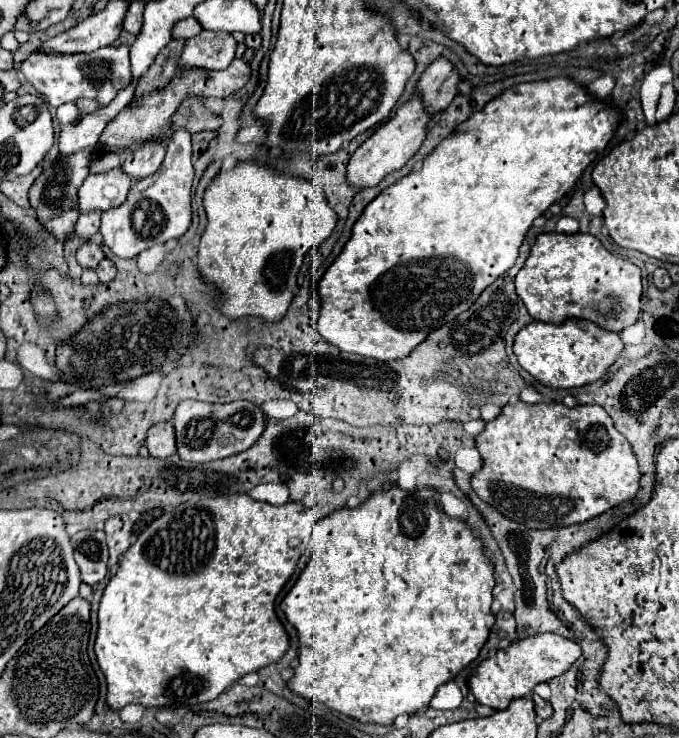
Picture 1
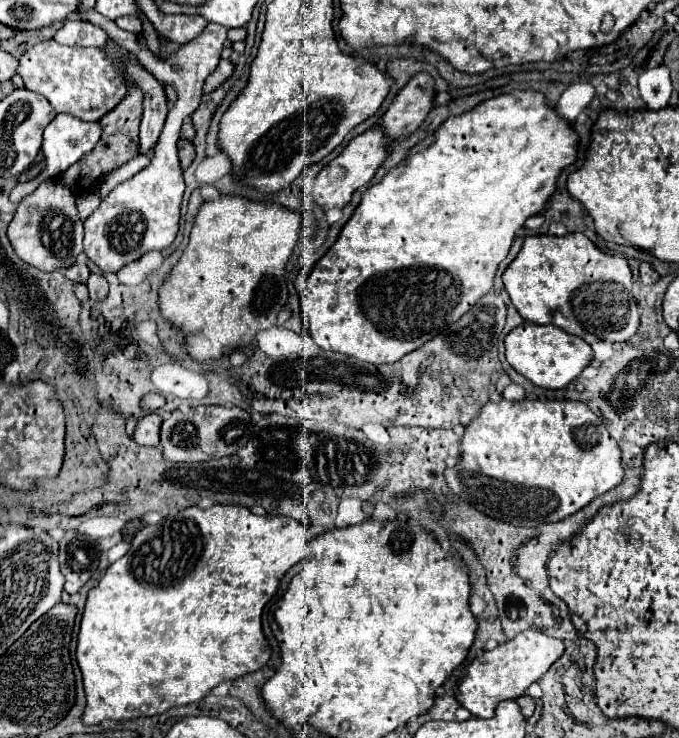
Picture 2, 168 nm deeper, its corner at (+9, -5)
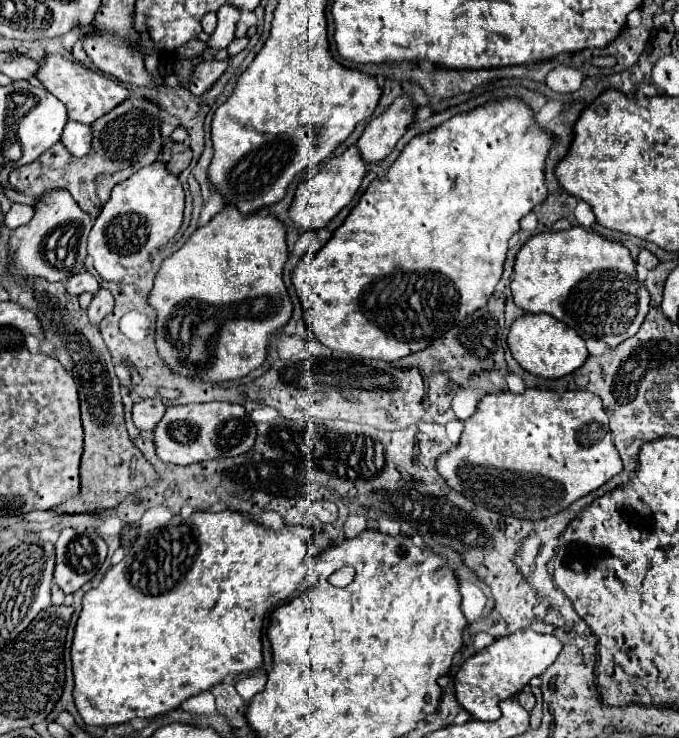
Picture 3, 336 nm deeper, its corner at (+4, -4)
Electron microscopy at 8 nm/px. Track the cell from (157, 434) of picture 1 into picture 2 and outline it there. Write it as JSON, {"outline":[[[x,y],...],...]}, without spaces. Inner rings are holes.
{"outline":[[[145,415],[139,419],[135,429],[135,443],[143,447],[157,447],[159,445],[159,431],[161,431],[161,417],[159,415]]]}

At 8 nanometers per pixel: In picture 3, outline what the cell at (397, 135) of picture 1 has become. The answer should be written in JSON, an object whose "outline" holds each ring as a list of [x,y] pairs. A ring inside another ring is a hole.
{"outline":[[[350,146],[344,154],[340,156],[334,156],[330,158],[322,168],[320,172],[310,178],[308,182],[300,184],[296,194],[294,194],[294,202],[288,210],[290,214],[290,220],[294,222],[294,226],[298,226],[302,232],[308,232],[308,230],[318,230],[318,228],[324,228],[350,200],[352,196],[356,194],[364,174],[366,174],[366,164],[360,162],[360,152],[356,146]]]}

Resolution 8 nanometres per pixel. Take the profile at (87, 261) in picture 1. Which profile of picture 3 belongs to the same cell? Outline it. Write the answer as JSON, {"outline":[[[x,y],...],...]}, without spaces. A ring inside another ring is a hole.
{"outline":[[[80,272],[80,274],[76,274],[76,276],[72,276],[66,284],[64,284],[64,288],[68,290],[68,294],[72,294],[72,296],[80,296],[80,294],[84,294],[84,292],[96,292],[98,290],[98,282],[96,282],[96,278],[90,274],[90,272]]]}

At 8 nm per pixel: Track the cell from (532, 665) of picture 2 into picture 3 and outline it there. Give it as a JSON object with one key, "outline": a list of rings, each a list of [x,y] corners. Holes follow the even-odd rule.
{"outline":[[[530,628],[516,630],[514,634],[496,638],[490,646],[470,656],[458,670],[454,688],[456,698],[464,710],[468,710],[476,720],[498,720],[498,702],[514,698],[532,678],[540,676],[560,654],[562,642],[550,634],[538,634]]]}

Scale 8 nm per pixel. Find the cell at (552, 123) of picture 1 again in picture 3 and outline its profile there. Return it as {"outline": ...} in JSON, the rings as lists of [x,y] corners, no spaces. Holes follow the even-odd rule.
{"outline":[[[512,98],[490,102],[470,112],[456,114],[444,124],[440,124],[438,128],[414,136],[404,146],[404,150],[400,152],[396,162],[390,166],[386,176],[370,182],[370,186],[360,196],[358,204],[352,208],[348,218],[334,230],[332,238],[318,250],[318,254],[314,254],[310,260],[300,260],[298,266],[294,268],[292,284],[304,308],[304,320],[312,328],[314,336],[330,350],[340,350],[340,352],[362,356],[362,358],[392,362],[408,354],[414,354],[418,350],[424,350],[426,346],[430,346],[430,342],[446,334],[454,324],[462,322],[474,310],[486,306],[488,298],[492,296],[502,276],[502,266],[508,252],[508,240],[518,232],[520,218],[528,214],[534,206],[542,204],[548,194],[544,184],[544,160],[550,152],[550,146],[552,146],[552,138],[548,132],[536,126],[534,112],[522,100],[512,100]]]}

